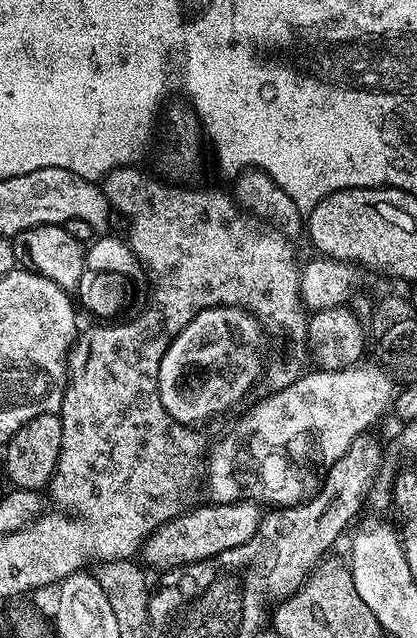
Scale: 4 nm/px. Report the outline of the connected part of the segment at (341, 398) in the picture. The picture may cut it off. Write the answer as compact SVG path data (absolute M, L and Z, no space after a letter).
M357 365L338 371L314 371L297 376L284 388L269 392L269 397L251 406L250 421L256 421L262 439L274 439L290 449L290 467L286 467L286 507L309 501L320 490L330 467L346 451L350 443L365 434L370 425L389 408L394 386L389 374L378 368Z

